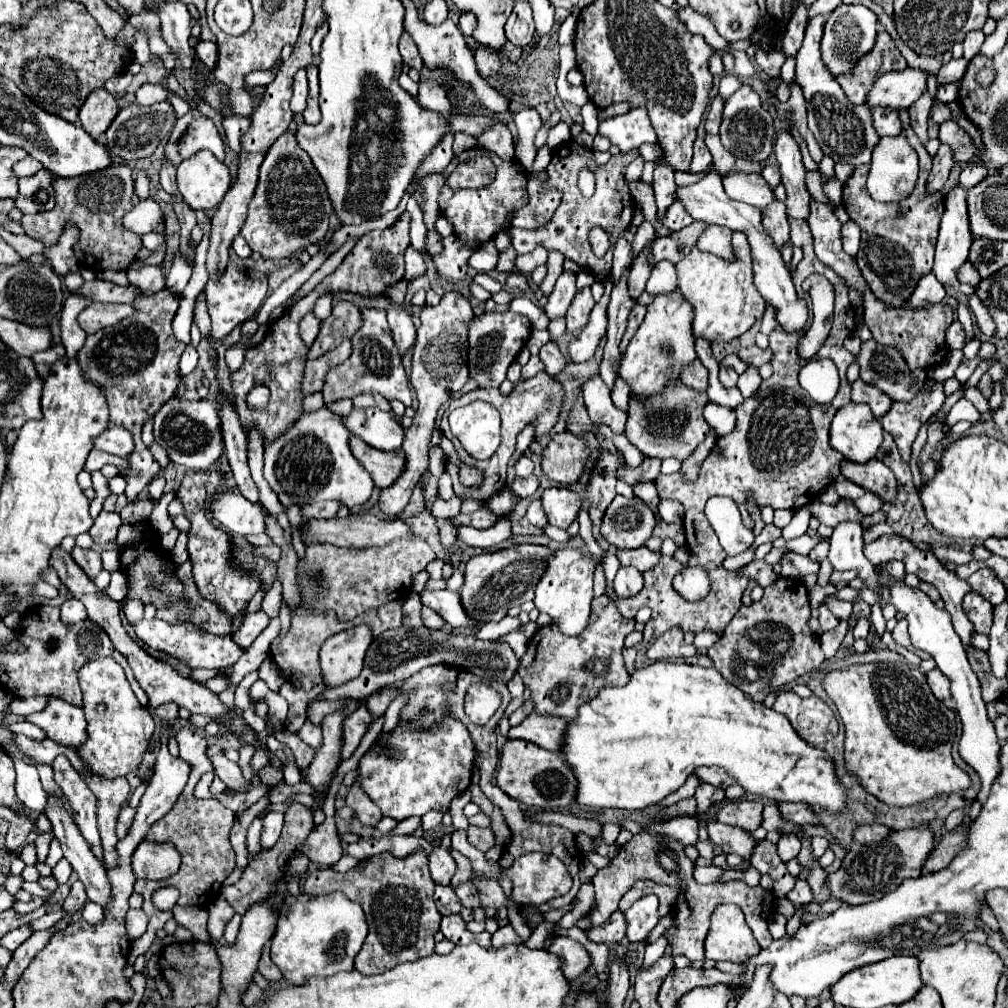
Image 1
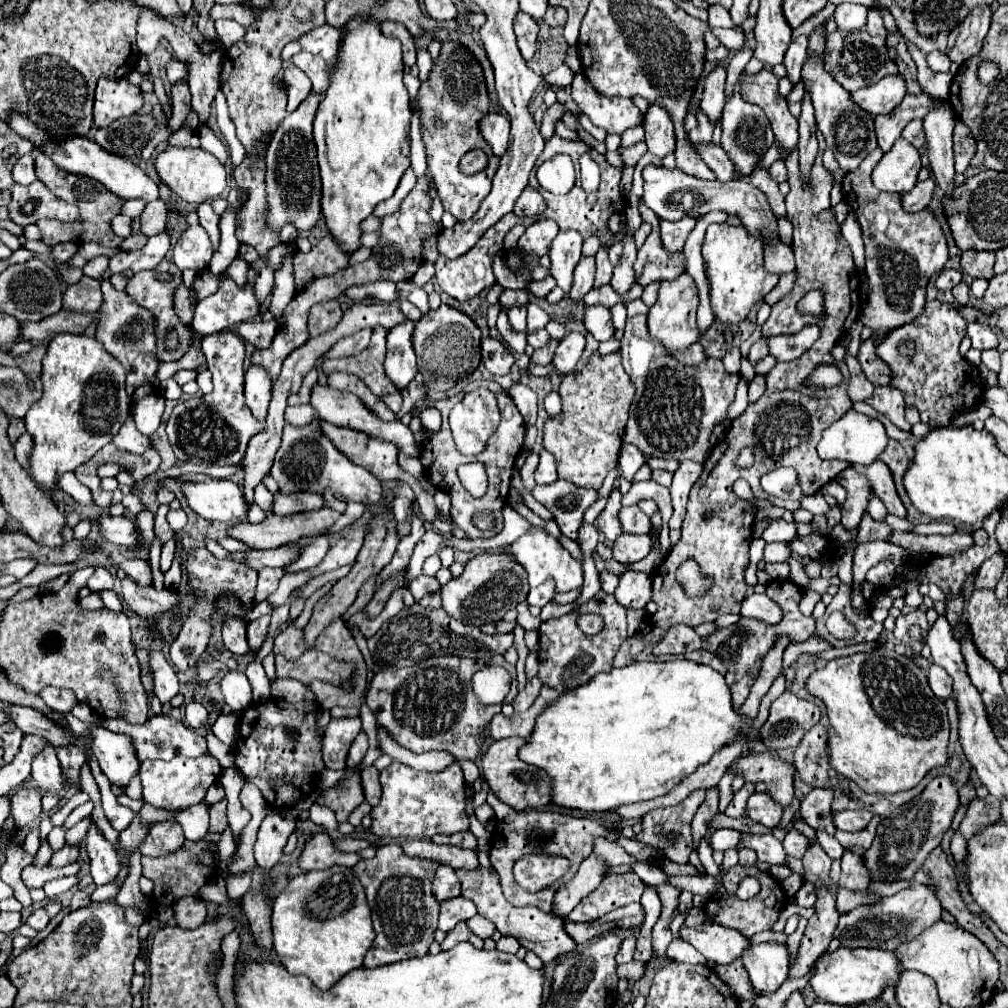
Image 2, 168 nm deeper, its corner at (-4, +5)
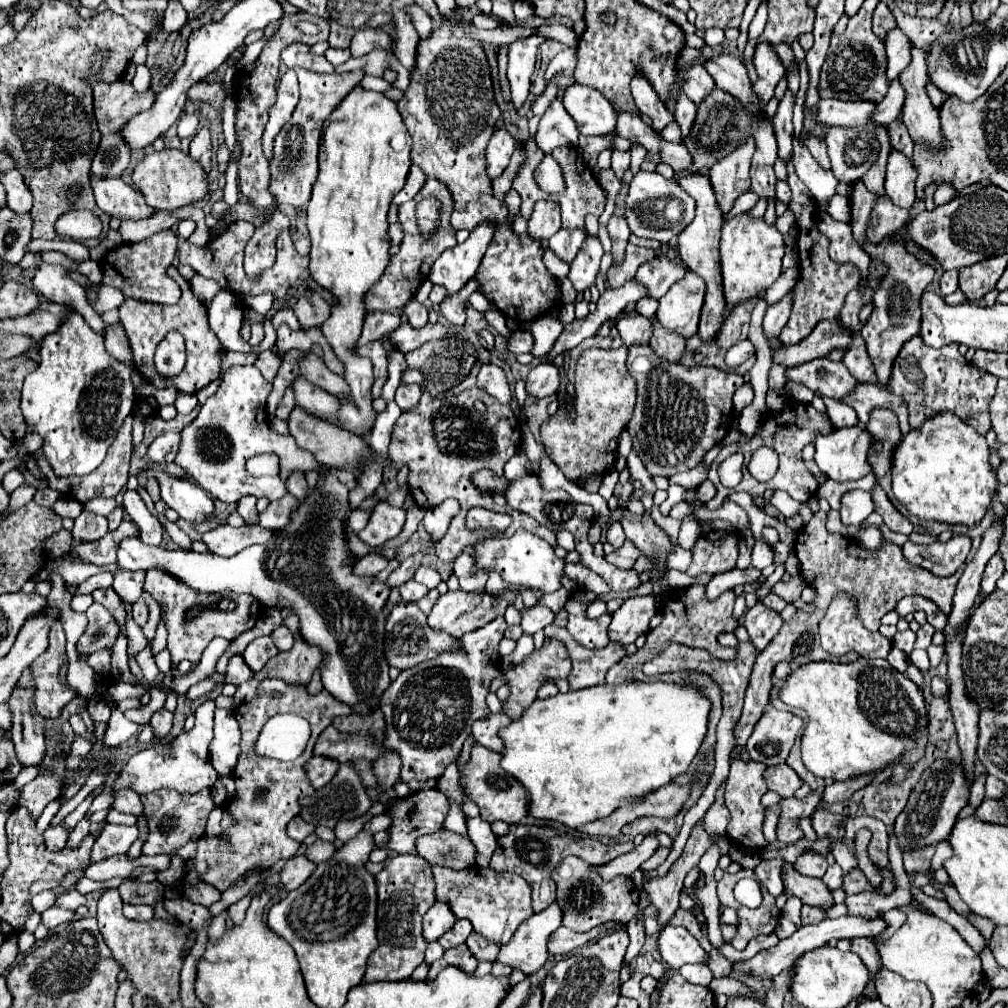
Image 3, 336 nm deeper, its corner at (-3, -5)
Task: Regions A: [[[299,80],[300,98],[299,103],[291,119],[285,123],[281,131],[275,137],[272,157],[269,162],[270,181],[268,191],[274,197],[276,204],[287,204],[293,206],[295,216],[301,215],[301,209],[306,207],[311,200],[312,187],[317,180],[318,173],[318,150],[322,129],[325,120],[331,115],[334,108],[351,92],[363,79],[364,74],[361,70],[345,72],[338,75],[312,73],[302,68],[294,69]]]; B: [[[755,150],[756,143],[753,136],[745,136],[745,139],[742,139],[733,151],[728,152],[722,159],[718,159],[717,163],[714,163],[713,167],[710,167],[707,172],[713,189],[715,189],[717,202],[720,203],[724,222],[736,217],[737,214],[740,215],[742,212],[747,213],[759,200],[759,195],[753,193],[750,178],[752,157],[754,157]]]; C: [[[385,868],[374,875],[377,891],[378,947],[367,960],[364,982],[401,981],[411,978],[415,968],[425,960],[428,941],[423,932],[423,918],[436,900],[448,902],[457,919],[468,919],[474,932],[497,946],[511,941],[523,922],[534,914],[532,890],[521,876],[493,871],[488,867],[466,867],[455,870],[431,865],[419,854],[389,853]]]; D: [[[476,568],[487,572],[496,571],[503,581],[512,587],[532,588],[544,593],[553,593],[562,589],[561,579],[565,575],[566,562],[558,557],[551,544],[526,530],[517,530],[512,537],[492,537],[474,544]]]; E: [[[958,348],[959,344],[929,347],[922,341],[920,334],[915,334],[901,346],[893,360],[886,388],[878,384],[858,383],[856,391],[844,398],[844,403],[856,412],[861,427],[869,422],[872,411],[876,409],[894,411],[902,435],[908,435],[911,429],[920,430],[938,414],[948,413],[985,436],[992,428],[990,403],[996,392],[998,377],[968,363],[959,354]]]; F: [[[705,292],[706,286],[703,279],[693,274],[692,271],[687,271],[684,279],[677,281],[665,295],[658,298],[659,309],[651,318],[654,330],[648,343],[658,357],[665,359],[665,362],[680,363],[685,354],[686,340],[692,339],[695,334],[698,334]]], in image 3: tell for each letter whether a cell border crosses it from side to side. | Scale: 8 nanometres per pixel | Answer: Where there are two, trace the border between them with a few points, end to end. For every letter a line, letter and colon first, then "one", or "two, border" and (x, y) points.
A: one
B: two, border (751, 189), (741, 194), (730, 209), (722, 214)
C: two, border (432, 865), (431, 870), (435, 884), (436, 899)
D: one
E: two, border (885, 388), (897, 394), (904, 401), (908, 425), (911, 428)
F: two, border (654, 315), (656, 321), (664, 329), (678, 334), (685, 340)

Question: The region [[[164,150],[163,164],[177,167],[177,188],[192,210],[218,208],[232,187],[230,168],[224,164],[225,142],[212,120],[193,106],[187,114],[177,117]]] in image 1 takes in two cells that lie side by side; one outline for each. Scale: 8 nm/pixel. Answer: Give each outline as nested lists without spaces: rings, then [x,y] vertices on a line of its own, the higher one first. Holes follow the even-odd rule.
[[[193,106],[187,114],[177,117],[164,150],[163,164],[179,166],[188,157],[208,150],[224,161],[225,142],[212,120]]]
[[[208,150],[199,151],[177,166],[177,188],[192,210],[218,208],[232,187],[230,168]]]

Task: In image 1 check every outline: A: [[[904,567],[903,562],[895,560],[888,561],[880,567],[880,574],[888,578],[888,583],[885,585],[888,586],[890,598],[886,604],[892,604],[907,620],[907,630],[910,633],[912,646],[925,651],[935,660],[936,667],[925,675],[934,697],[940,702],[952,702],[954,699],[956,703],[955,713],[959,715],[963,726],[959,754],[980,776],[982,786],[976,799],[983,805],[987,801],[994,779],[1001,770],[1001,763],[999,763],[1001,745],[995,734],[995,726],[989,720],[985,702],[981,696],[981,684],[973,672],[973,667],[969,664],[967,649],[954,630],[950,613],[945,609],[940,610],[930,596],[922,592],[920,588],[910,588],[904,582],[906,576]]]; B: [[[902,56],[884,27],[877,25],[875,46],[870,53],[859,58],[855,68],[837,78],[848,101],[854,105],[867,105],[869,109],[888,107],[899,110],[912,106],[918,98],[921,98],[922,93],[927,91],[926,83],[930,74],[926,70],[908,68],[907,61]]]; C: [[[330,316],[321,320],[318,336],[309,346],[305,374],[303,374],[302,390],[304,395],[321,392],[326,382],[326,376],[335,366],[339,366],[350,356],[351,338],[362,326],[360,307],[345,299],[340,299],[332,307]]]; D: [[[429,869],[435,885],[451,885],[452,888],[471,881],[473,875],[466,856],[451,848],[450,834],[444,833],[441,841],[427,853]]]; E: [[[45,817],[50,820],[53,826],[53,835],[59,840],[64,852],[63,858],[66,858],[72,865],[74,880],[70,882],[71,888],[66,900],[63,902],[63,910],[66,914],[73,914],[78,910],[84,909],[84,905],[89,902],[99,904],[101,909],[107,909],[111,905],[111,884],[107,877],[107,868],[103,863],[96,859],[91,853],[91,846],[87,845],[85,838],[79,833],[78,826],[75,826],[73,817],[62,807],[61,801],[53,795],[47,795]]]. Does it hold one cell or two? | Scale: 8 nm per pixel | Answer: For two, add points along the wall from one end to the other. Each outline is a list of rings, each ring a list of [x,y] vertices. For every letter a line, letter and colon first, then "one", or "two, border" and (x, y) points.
A: two, border (936, 667), (950, 680), (950, 693), (953, 698)
B: two, border (907, 67), (888, 71), (880, 75), (873, 82), (866, 95), (866, 104)
C: two, border (350, 339), (347, 338), (340, 345), (326, 353), (307, 359)
D: two, border (452, 848), (450, 855), (455, 862), (456, 869), (450, 879), (451, 884)
E: two, border (75, 879), (82, 883), (89, 901)

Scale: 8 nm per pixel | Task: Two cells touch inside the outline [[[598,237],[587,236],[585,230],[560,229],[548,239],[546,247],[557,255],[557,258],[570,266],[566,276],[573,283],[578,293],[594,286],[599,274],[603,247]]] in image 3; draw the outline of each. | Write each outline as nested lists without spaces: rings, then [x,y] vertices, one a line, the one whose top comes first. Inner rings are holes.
[[[560,229],[556,235],[548,239],[546,247],[557,255],[567,266],[573,264],[573,260],[577,258],[577,253],[584,246],[587,237],[585,230],[565,230]]]
[[[587,236],[584,246],[577,253],[577,258],[570,266],[569,274],[566,276],[573,283],[578,293],[594,286],[599,274],[601,257],[604,255],[603,247],[598,237]]]

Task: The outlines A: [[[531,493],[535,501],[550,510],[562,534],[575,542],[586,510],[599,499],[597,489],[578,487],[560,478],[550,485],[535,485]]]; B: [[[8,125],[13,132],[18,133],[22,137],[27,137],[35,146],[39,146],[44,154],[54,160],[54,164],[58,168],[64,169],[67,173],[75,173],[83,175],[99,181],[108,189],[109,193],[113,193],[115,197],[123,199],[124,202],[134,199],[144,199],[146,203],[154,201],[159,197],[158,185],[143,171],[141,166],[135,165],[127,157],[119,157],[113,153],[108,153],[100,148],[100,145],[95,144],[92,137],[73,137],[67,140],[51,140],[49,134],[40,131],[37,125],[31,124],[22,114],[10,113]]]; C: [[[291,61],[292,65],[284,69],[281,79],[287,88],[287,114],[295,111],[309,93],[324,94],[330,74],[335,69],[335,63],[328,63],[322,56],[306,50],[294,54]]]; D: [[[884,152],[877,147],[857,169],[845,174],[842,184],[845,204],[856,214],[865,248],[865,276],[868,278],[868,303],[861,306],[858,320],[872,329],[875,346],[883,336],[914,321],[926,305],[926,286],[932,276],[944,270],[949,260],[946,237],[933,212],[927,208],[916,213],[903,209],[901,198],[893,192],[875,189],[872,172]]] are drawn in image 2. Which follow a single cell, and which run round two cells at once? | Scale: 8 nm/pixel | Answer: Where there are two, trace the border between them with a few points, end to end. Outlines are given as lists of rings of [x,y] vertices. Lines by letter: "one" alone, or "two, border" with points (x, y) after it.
A: one
B: one
C: two, border (292, 64), (297, 66), (307, 76), (311, 83), (312, 91)
D: one

